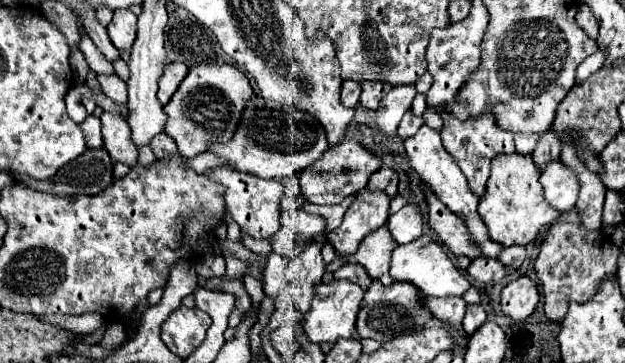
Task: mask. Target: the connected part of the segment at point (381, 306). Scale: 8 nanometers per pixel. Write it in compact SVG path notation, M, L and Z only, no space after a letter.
M375 279L361 301L361 309L357 315L357 333L361 339L375 339L385 343L399 335L423 331L429 319L433 319L433 313L423 305L421 291L413 287L413 283L393 281L389 287L385 287L383 283L379 283L379 279Z

